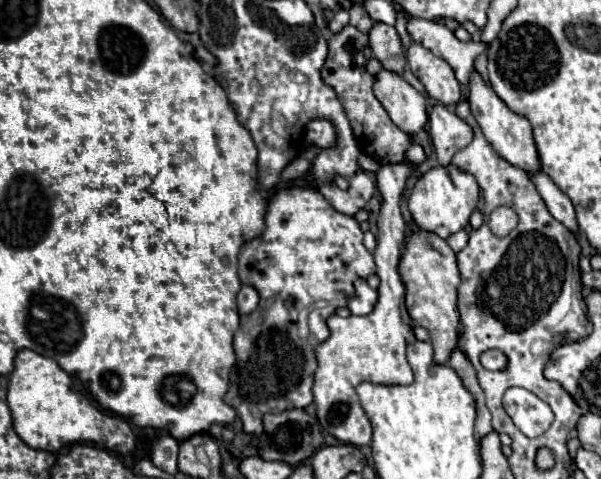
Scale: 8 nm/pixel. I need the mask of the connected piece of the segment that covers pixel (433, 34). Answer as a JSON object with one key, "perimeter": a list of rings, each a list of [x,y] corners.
{"perimeter":[[[410,17],[406,23],[406,31],[412,37],[412,41],[420,41],[434,55],[446,59],[460,83],[468,83],[470,73],[474,71],[474,59],[486,51],[486,45],[482,41],[462,43],[446,25],[436,21]]]}

